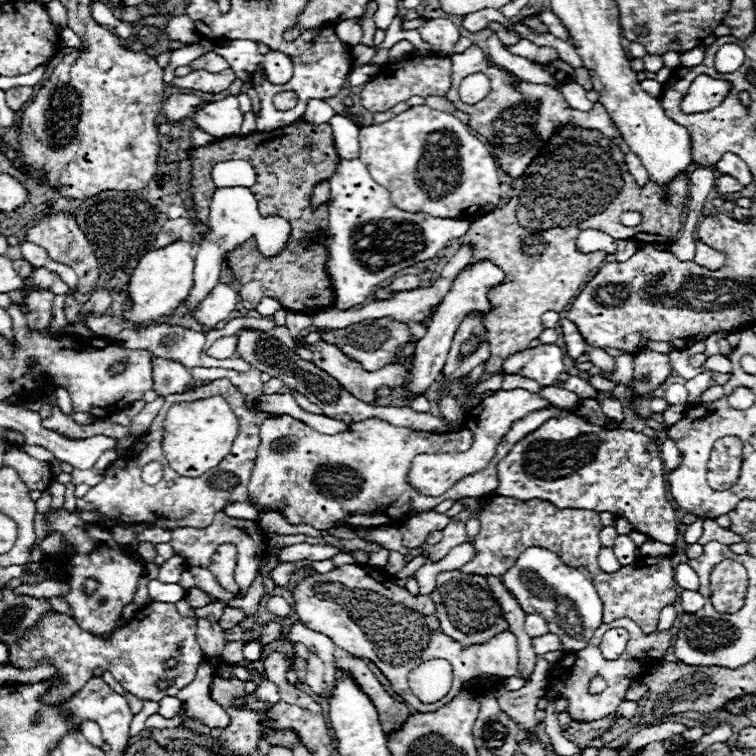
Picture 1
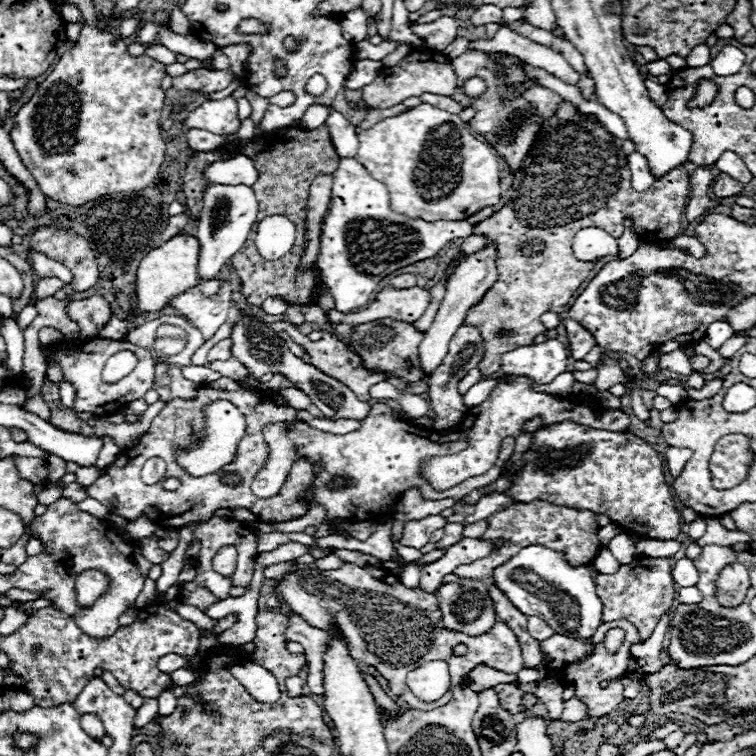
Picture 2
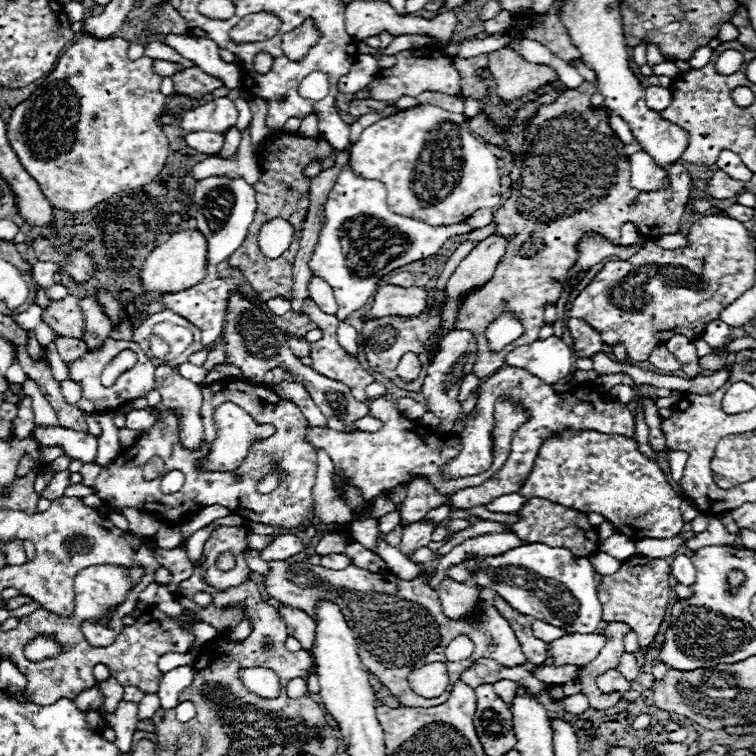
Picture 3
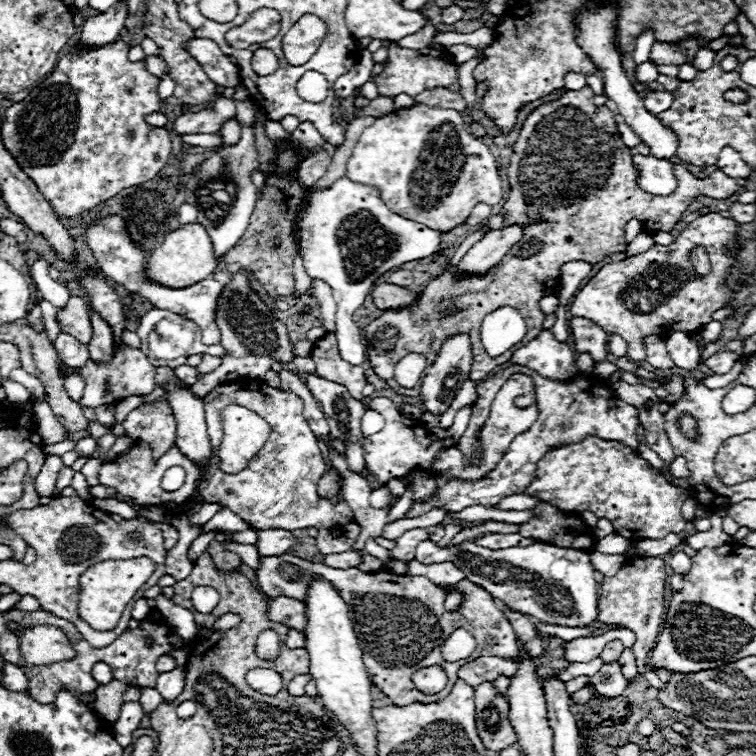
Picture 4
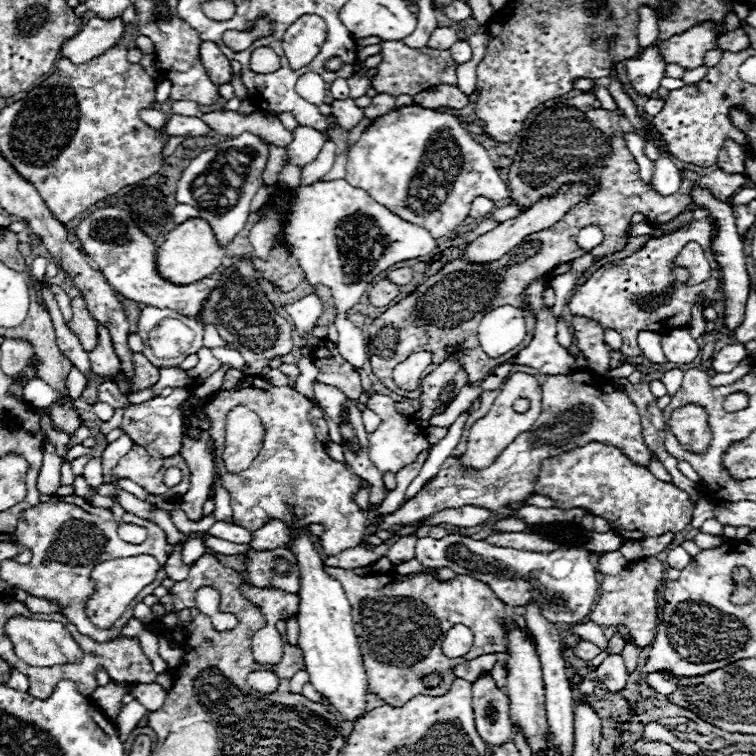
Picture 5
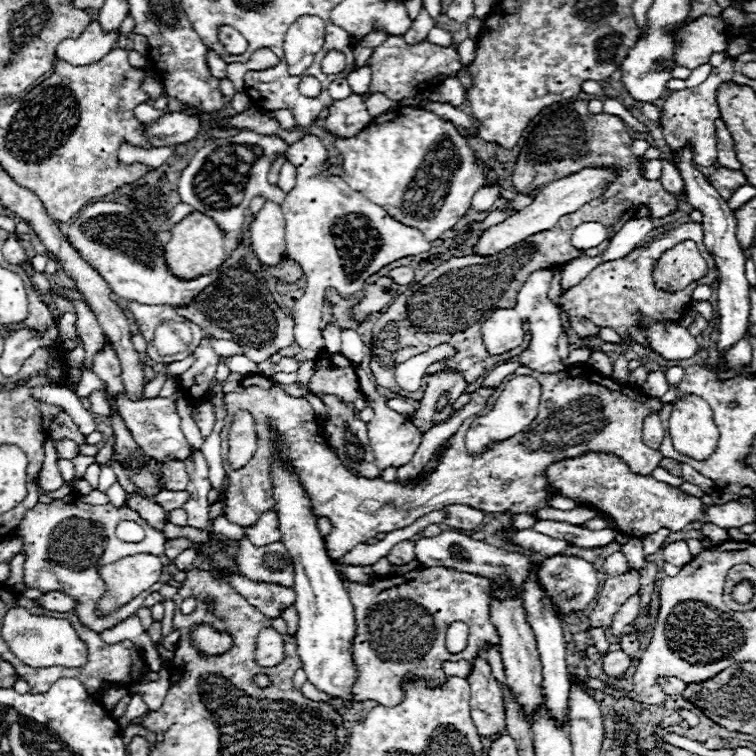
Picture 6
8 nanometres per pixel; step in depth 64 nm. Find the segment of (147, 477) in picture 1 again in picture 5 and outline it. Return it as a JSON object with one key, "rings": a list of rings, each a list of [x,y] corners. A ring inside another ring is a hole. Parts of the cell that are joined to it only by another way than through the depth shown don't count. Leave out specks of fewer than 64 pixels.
{"rings":[[[104,382],[98,386],[98,398],[106,404],[110,404],[112,408],[122,408],[124,410],[124,418],[122,418],[122,430],[132,438],[134,444],[144,446],[146,452],[152,458],[165,458],[176,456],[182,450],[182,416],[180,416],[180,404],[184,400],[188,400],[188,390],[186,388],[174,388],[174,392],[170,396],[158,396],[152,400],[146,400],[142,404],[130,404],[128,396],[122,394],[116,384]]]}

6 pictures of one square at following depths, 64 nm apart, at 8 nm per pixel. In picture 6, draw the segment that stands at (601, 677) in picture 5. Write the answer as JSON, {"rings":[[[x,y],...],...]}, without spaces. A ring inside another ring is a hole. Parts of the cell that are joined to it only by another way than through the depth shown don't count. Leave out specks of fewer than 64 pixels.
{"rings":[[[616,650],[616,652],[608,652],[604,654],[602,658],[602,664],[604,664],[604,670],[608,676],[614,676],[614,678],[620,678],[626,668],[630,666],[630,656],[624,654],[622,650]]]}

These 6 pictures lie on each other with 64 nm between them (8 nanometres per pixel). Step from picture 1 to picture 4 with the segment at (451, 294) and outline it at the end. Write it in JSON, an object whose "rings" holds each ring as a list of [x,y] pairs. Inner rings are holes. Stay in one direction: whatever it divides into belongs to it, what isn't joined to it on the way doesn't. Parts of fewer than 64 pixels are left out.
{"rings":[[[520,224],[506,226],[500,230],[490,230],[482,240],[478,240],[466,256],[460,260],[458,270],[470,274],[484,274],[488,268],[496,266],[504,254],[522,238],[524,228]]]}

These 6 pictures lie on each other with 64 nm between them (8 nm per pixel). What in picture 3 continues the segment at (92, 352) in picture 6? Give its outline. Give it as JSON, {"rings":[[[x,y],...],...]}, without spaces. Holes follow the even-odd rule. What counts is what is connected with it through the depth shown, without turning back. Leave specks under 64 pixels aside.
{"rings":[[[66,296],[64,300],[50,302],[42,312],[42,320],[60,336],[68,336],[82,340],[84,338],[84,314],[80,312],[76,296]]]}

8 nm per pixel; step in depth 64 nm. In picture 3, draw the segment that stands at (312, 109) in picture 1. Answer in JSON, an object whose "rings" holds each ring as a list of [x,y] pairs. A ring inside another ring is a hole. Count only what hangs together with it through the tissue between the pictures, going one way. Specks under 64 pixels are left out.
{"rings":[[[314,114],[306,116],[306,118],[302,120],[298,132],[300,132],[300,136],[320,136],[320,134],[318,134],[318,120],[316,120],[316,116],[314,116]]]}

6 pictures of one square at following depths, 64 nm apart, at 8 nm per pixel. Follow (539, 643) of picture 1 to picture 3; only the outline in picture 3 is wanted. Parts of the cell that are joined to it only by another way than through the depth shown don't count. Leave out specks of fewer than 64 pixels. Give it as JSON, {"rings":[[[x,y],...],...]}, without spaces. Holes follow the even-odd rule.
{"rings":[[[572,634],[558,638],[550,642],[550,652],[554,654],[554,664],[564,666],[564,664],[588,664],[592,662],[602,646],[606,644],[608,636],[602,634]]]}

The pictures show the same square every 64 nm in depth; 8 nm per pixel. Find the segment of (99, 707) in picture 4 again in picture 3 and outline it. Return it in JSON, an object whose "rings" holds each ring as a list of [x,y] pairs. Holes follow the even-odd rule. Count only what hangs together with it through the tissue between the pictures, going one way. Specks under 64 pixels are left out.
{"rings":[[[111,676],[100,682],[100,692],[104,692],[104,712],[112,714],[116,710],[116,704],[122,700],[124,686]]]}

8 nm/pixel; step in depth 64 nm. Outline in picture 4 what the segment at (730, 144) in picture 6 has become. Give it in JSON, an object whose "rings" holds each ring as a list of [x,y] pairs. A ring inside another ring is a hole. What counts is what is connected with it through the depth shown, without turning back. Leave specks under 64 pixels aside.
{"rings":[[[722,148],[716,166],[732,178],[748,178],[752,172],[752,168],[748,168],[748,164],[742,160],[740,152],[736,152],[734,148]]]}

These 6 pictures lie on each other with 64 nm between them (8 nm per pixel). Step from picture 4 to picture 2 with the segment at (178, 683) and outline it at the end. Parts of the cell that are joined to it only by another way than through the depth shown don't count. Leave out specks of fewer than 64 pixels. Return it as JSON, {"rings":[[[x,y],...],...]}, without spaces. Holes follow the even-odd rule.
{"rings":[[[180,668],[171,673],[174,687],[189,685],[195,681],[193,669]],[[168,689],[163,691],[158,696],[158,704],[160,704],[160,714],[164,714],[164,716],[172,714],[176,710],[176,696],[174,696],[173,690]]]}

